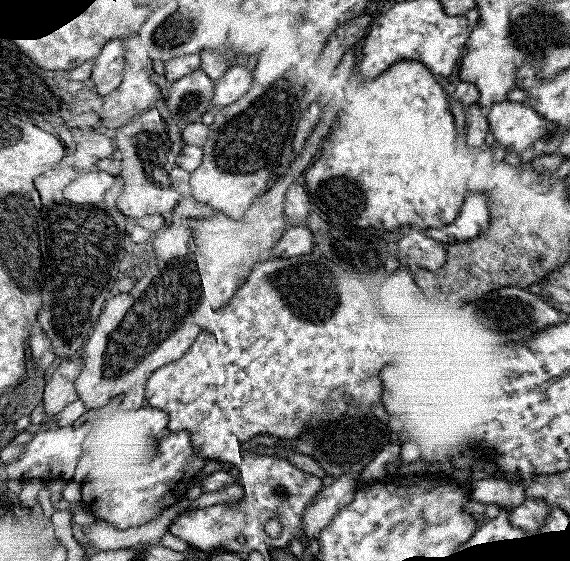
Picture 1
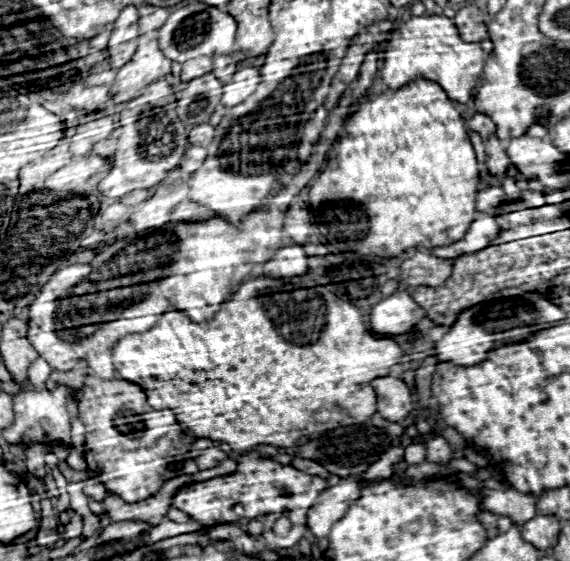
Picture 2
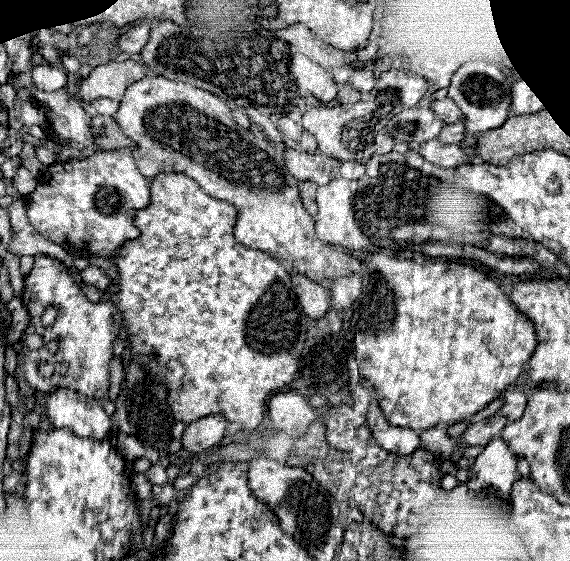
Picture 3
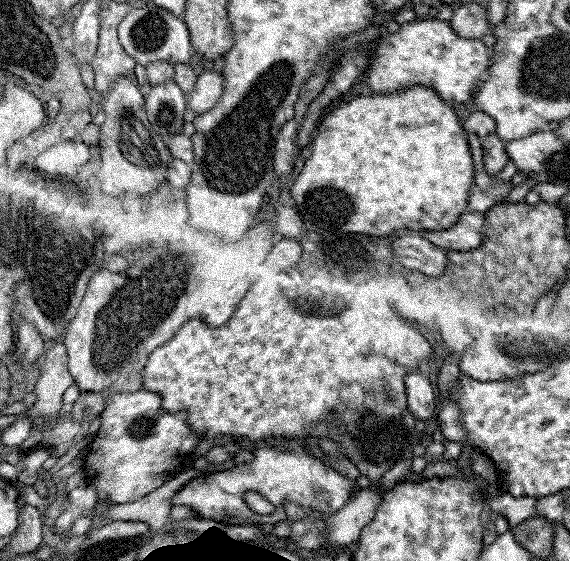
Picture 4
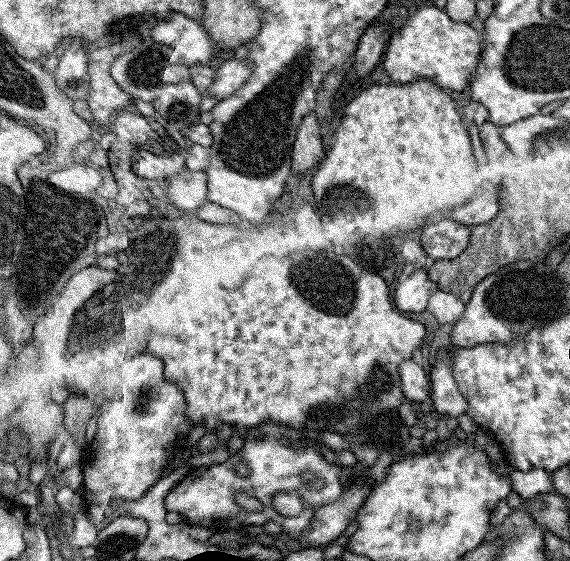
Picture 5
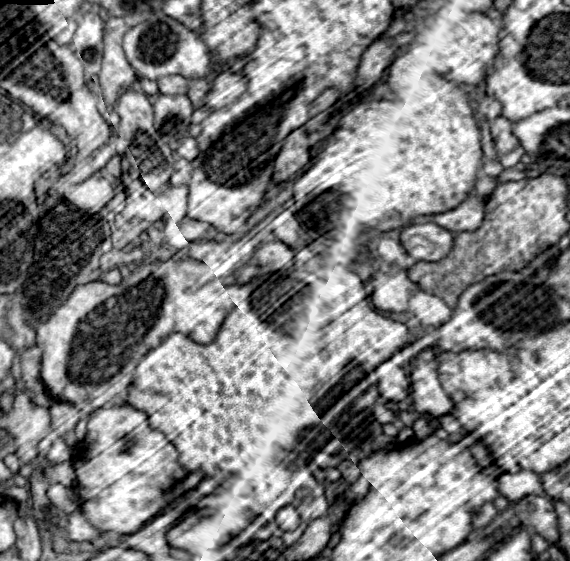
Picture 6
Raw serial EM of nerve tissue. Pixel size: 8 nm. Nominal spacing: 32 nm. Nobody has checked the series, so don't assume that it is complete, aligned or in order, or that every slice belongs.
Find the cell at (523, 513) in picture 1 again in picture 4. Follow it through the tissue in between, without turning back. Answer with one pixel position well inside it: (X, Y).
(536, 534)

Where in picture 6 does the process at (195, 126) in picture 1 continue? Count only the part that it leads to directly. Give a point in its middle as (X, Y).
(189, 148)

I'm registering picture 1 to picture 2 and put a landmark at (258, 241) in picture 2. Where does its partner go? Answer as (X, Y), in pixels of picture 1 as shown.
(261, 231)

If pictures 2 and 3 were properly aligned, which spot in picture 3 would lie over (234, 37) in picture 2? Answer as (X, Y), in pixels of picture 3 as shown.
(486, 130)

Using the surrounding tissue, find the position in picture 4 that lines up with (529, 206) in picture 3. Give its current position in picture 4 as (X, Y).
(286, 37)

